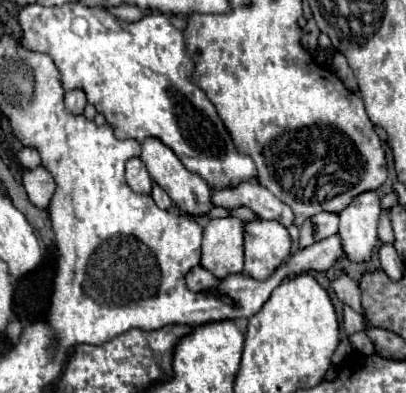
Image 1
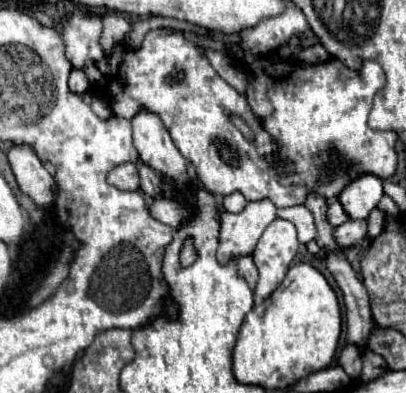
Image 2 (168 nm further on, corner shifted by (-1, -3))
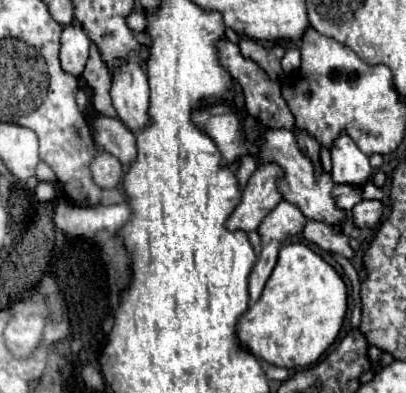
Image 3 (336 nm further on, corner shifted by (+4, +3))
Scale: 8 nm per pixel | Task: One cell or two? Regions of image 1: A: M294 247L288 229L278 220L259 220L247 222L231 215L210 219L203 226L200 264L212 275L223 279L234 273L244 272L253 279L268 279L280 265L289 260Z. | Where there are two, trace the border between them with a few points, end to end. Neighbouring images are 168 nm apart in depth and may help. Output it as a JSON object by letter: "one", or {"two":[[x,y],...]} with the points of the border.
{"A":{"two":[[247,222],[244,228],[243,271]]}}

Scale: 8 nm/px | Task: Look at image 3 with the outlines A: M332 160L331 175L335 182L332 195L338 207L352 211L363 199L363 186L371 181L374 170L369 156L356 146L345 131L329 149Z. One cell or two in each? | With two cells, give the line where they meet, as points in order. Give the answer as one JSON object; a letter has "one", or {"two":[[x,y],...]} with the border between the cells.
{"A":{"two":[[335,184],[349,183],[362,187]]}}

